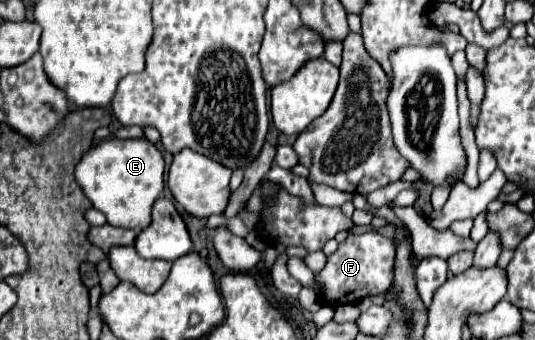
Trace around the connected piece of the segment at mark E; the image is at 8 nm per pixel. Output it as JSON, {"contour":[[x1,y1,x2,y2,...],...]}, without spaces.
{"contour":[[111,137,91,147,75,167,75,181,91,205,107,217,109,225,141,231,149,227,151,207,163,193,163,155,147,139]]}

